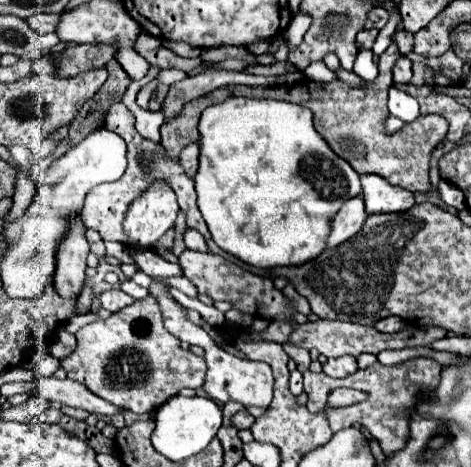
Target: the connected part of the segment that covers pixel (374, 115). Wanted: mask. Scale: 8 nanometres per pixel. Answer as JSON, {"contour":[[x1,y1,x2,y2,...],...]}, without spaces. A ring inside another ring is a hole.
{"contour":[[392,39,392,43,390,43,390,47,380,55,380,73,378,73,378,77,376,77,376,81,372,81,372,83,366,83,364,87,350,87,350,85,346,85,346,83,342,83,342,81,336,81,336,83,316,83,316,81,310,81,310,79,304,79,302,83,296,83,296,85,292,85,292,87,286,87,286,85,282,85,282,87,250,87,250,85,230,85,228,87,228,93,230,95,248,95,248,97,272,97,272,99,286,99,286,101,292,101,292,103,298,103,298,105,302,105,302,107,308,107,312,113,314,113,314,125,316,125,316,129,320,131,320,135,328,141,328,145,342,157,342,159,346,159,354,169,356,169,356,173,376,173,376,175,382,175,384,179,388,179,392,185,398,185,398,187,404,187,404,189,408,189,408,191,412,191,412,193,430,193,430,157,432,157,432,151,434,151,434,147,446,137,446,131,448,131,448,123,446,123,446,119,444,117,440,117,440,115,420,115,416,121,412,121,412,123,406,123,404,127,402,127,402,131,398,131,398,133,394,133,394,135,388,135,386,131,384,131,384,119,386,119,386,115,388,115,388,109,386,109,386,97,388,97,388,89,390,89,390,85,392,85,392,67,394,67,394,63,400,59,402,55,400,55,400,51,398,51,398,45,394,43,394,39]]}

